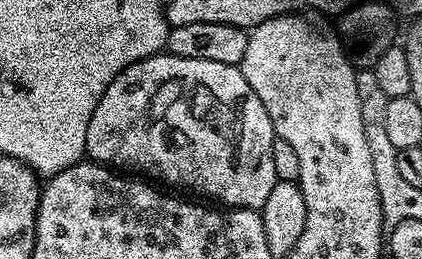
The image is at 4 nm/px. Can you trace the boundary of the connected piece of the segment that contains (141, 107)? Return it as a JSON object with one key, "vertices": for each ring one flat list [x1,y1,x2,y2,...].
{"vertices":[[160,52,143,58,139,62,134,62,132,66,125,68,111,81,109,88,105,88,101,100,97,100,97,108,93,108,93,120,89,120,86,157,92,162,99,163,100,166,122,168,127,172,142,172,151,180,155,180,159,174,160,180,158,179,158,181,164,187,180,186,183,190,204,194,205,197,212,198,212,200,207,200,223,208,262,211,265,199,269,196,269,192,273,192,273,184,277,181,273,172,275,140,275,129,269,120,269,112,265,112,265,104,261,104,261,100,257,100,257,92,253,92,253,88,249,88,249,80,245,80,245,76,239,71,238,66,217,64,217,60,185,60,181,56]]}

